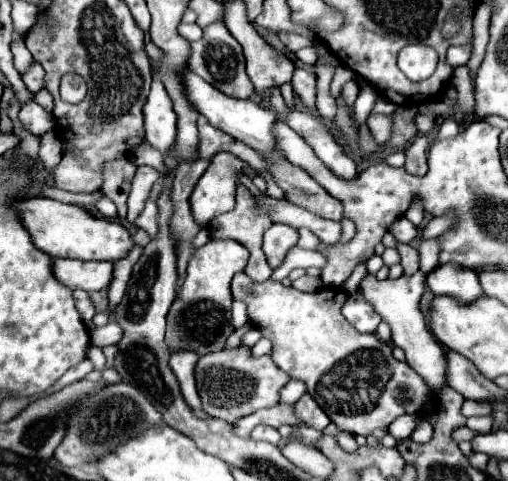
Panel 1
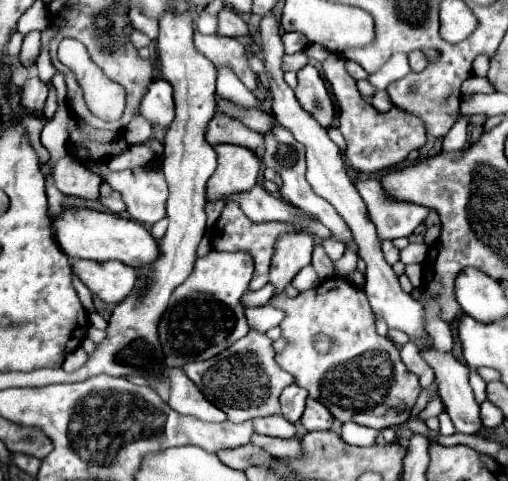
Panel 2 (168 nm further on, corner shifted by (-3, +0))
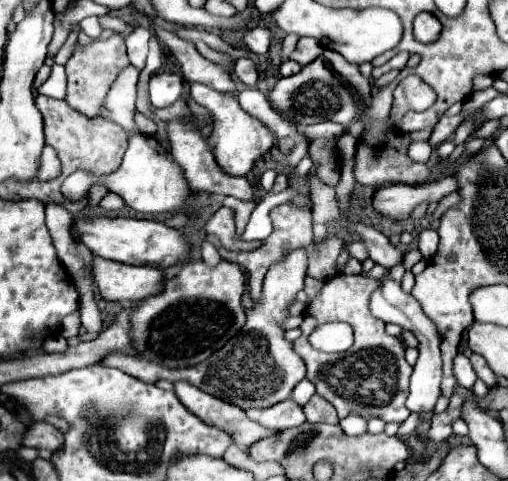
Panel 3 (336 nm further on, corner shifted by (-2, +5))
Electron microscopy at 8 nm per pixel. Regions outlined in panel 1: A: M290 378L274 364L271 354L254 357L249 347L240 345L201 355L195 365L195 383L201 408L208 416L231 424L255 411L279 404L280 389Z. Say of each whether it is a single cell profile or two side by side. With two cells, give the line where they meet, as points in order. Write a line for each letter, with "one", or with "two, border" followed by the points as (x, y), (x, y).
A: one

